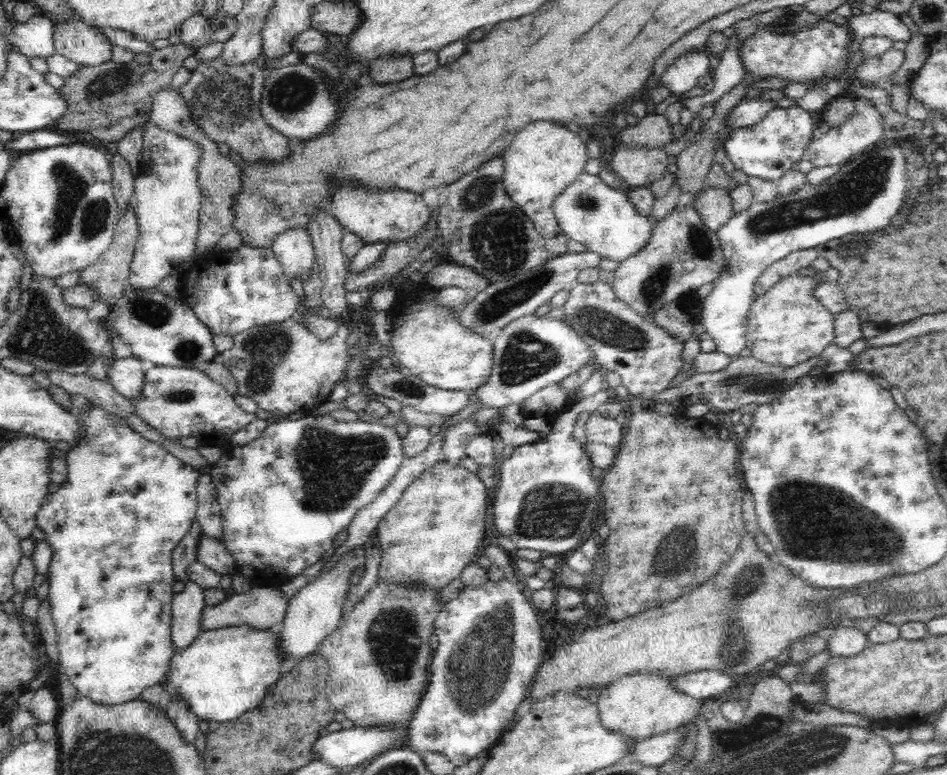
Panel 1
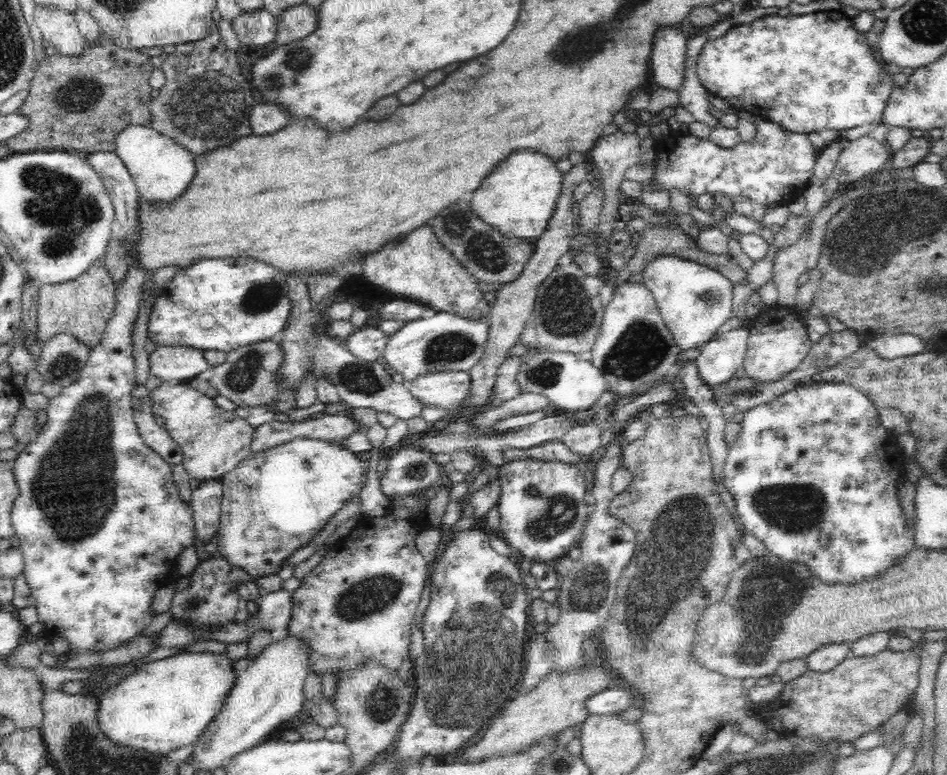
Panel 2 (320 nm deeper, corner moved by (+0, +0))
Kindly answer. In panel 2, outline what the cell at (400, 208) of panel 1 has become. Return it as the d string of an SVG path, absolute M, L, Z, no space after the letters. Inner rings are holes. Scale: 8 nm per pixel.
M419 226L418 230L406 233L401 239L393 239L382 245L375 251L370 252L364 260L360 260L363 268L363 276L376 284L381 290L390 292L398 298L406 298L425 304L439 312L451 312L464 318L478 318L478 316L489 316L492 304L484 299L484 293L478 288L478 284L472 275L451 255L451 252L444 248L439 237L435 235L432 226Z

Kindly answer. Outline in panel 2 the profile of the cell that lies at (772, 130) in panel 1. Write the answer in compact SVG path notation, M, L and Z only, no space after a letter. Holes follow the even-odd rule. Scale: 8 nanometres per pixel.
M758 117L757 134L748 143L741 142L733 148L723 148L710 140L698 139L696 136L682 136L676 138L674 144L666 142L666 150L656 152L654 167L654 179L645 188L647 192L656 190L680 190L686 196L697 198L700 194L714 195L716 192L726 194L732 199L736 196L743 196L751 200L754 204L761 204L766 207L772 204L785 204L792 201L805 186L814 179L813 168L819 154L815 146L808 139L808 134L804 132L792 132L783 128L777 122L772 122L771 118Z

